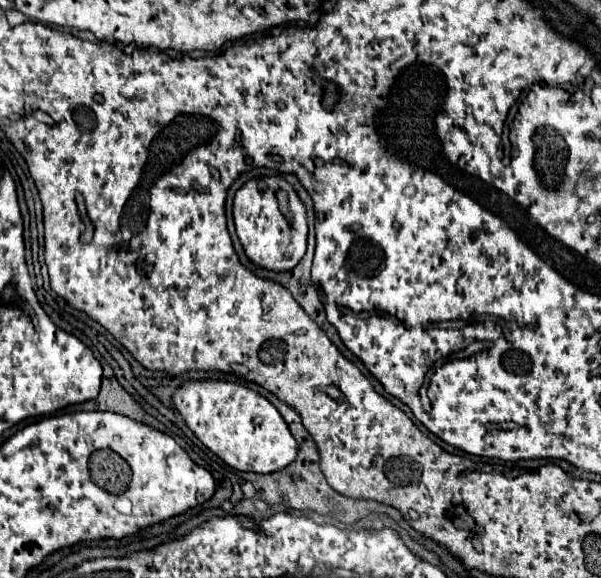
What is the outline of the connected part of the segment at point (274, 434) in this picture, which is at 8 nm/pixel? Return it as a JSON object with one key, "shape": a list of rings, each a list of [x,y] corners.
{"shape":[[[190,381],[174,393],[174,405],[194,435],[238,471],[274,473],[298,455],[298,443],[276,407],[252,389],[228,381]]]}

